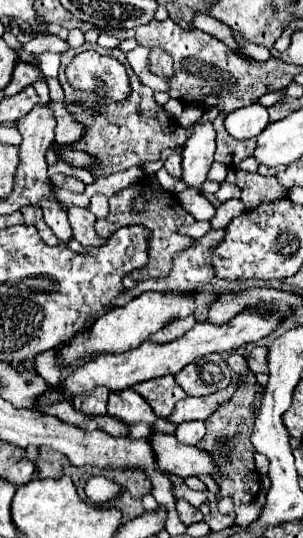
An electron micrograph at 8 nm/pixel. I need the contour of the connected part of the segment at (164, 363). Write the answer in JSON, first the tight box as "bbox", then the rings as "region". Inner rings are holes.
{"bbox":[35,311,279,413],"region":[[[243,311],[239,315],[235,315],[229,323],[215,327],[209,321],[205,323],[197,323],[195,329],[191,329],[189,333],[185,333],[183,339],[179,341],[171,341],[167,345],[155,345],[151,341],[145,341],[143,345],[139,345],[139,349],[131,349],[127,353],[119,353],[119,355],[107,355],[107,357],[95,357],[93,361],[87,361],[83,367],[77,367],[61,385],[57,385],[55,389],[47,391],[43,397],[39,397],[35,401],[35,411],[41,413],[41,409],[51,407],[57,401],[69,399],[73,401],[77,395],[87,395],[91,393],[95,387],[105,385],[109,391],[117,393],[117,391],[125,391],[131,389],[131,385],[155,379],[155,377],[163,377],[163,375],[175,375],[179,373],[187,363],[207,355],[207,353],[223,353],[223,351],[235,351],[247,343],[259,341],[265,335],[269,335],[275,327],[279,325],[279,317],[277,315],[259,315],[259,313],[251,313],[251,311]]]}

